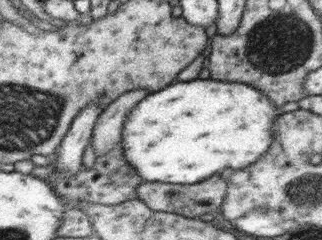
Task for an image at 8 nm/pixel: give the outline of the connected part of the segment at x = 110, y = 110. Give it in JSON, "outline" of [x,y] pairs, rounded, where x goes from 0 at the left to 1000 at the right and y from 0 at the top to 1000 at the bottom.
{"outline":[[[410,375],[348,421],[304,488],[286,538],[286,617],[298,654],[332,646],[373,592],[391,475],[453,400],[453,375]]]}

